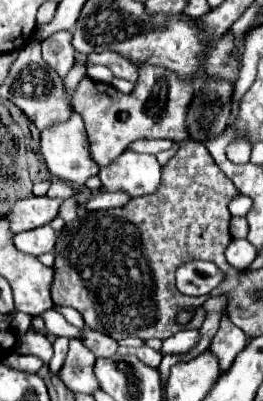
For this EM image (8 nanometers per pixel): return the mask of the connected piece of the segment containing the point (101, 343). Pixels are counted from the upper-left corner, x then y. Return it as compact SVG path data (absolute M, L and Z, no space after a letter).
M87 328L85 334L81 336L81 340L95 354L95 358L113 358L117 352L117 342L95 330Z

